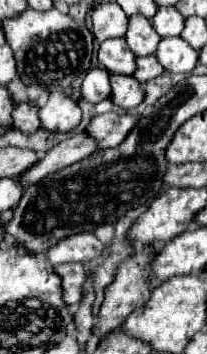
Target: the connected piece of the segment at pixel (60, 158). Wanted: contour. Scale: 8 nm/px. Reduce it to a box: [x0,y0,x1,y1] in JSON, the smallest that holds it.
[17,132,95,188]

